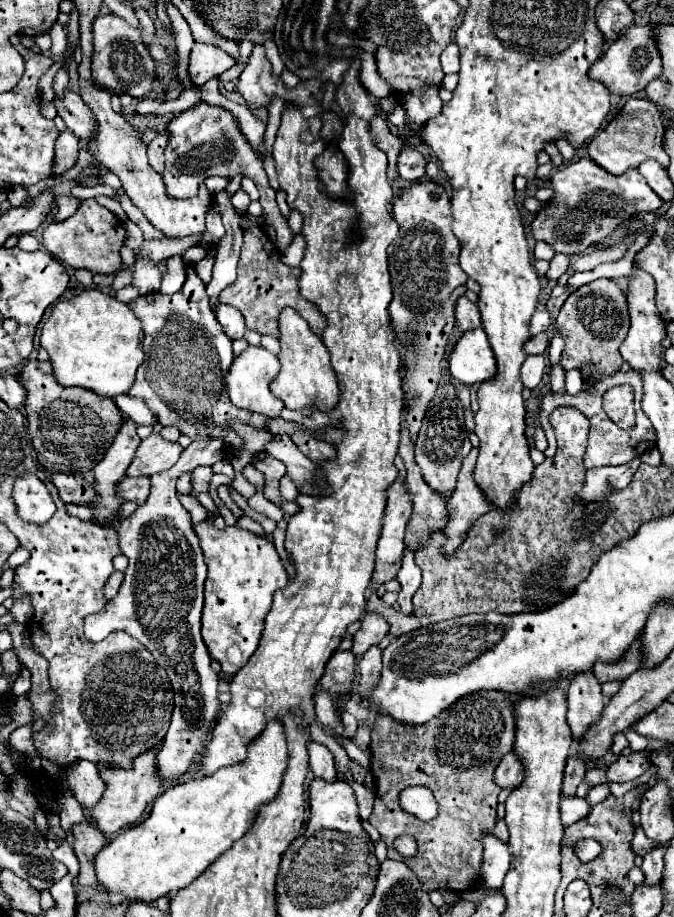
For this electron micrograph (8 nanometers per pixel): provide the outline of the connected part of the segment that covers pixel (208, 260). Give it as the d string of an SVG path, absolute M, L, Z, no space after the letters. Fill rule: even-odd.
M208 254L204 260L196 262L196 272L198 272L198 276L204 280L204 284L210 282L210 276L212 276L212 264L214 264L214 256L212 256L212 254Z

